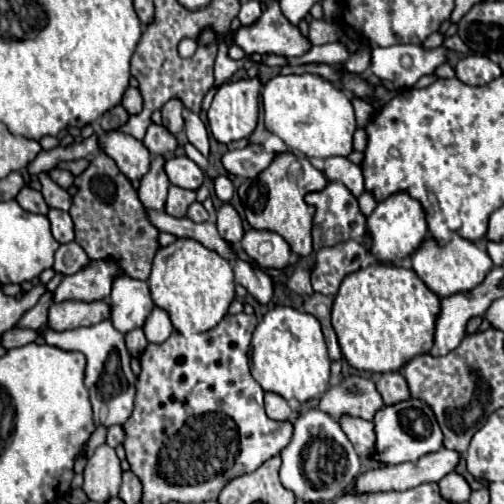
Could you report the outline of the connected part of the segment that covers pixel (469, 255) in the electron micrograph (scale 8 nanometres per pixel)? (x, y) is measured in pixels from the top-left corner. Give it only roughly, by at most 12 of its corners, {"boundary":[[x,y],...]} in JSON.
{"boundary":[[427,237],[411,253],[413,271],[447,297],[469,291],[493,267],[463,237]]}

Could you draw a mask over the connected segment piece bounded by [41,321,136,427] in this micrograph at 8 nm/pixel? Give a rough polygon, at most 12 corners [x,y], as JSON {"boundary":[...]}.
{"boundary":[[111,321],[69,331],[45,343],[87,357],[93,423],[123,425],[136,377]]}

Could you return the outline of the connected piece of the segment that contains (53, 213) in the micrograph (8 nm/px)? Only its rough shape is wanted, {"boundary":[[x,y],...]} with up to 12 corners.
{"boundary":[[51,209],[53,237],[59,243],[75,239],[67,211]]}

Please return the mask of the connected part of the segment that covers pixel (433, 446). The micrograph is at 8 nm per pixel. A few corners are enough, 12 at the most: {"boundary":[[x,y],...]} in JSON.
{"boundary":[[419,399],[385,405],[375,455],[417,461],[443,445],[433,409]]}

